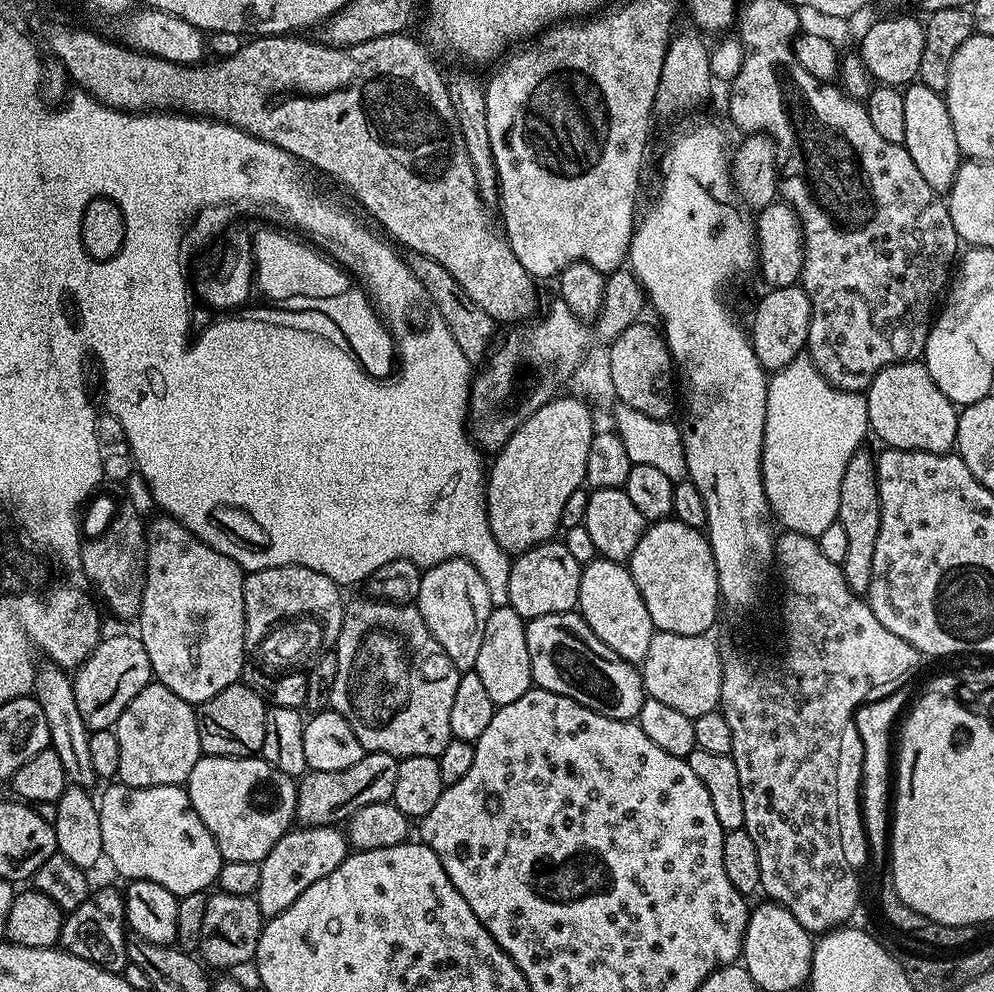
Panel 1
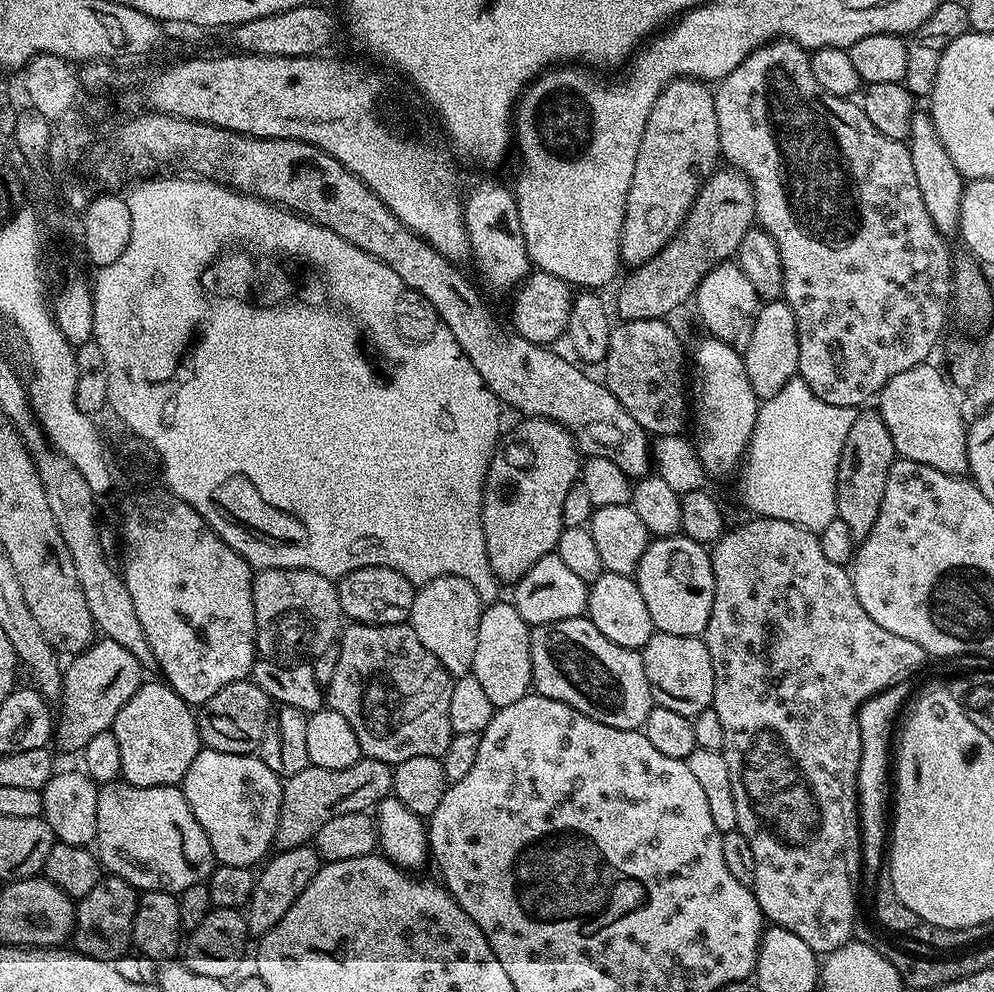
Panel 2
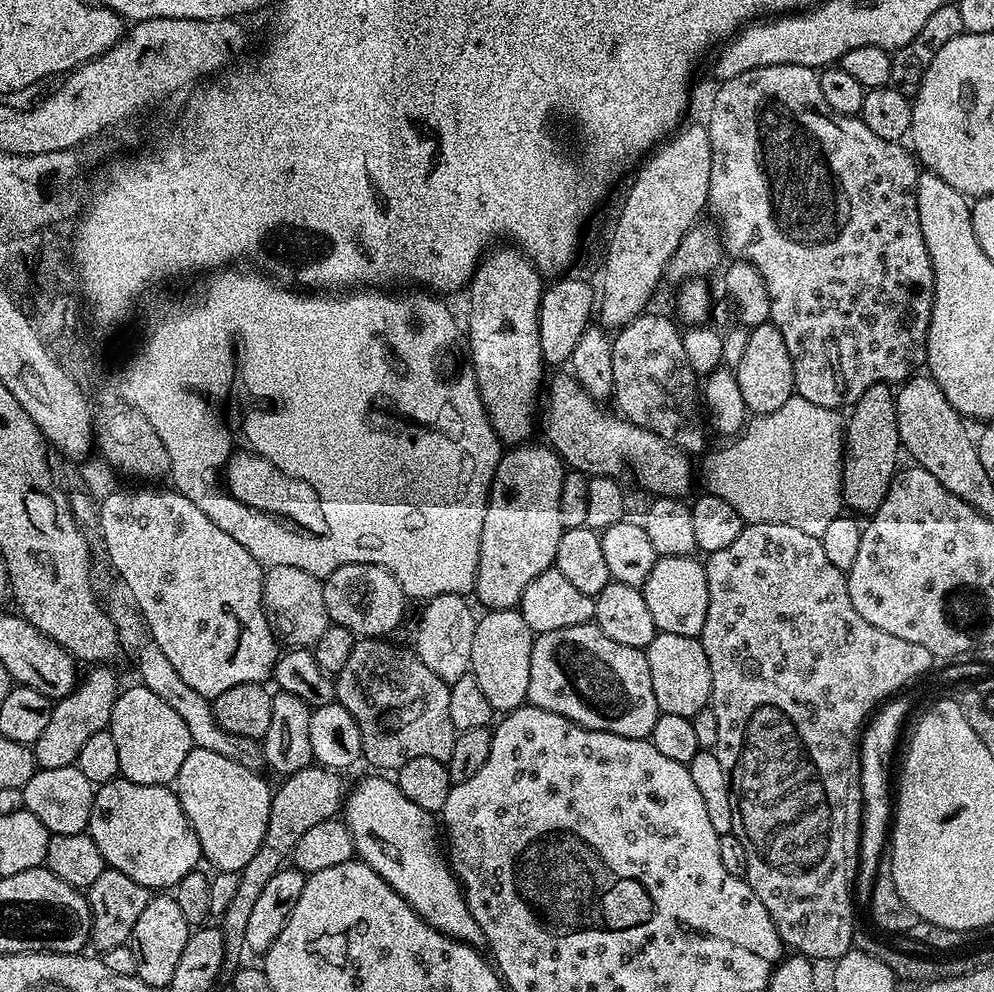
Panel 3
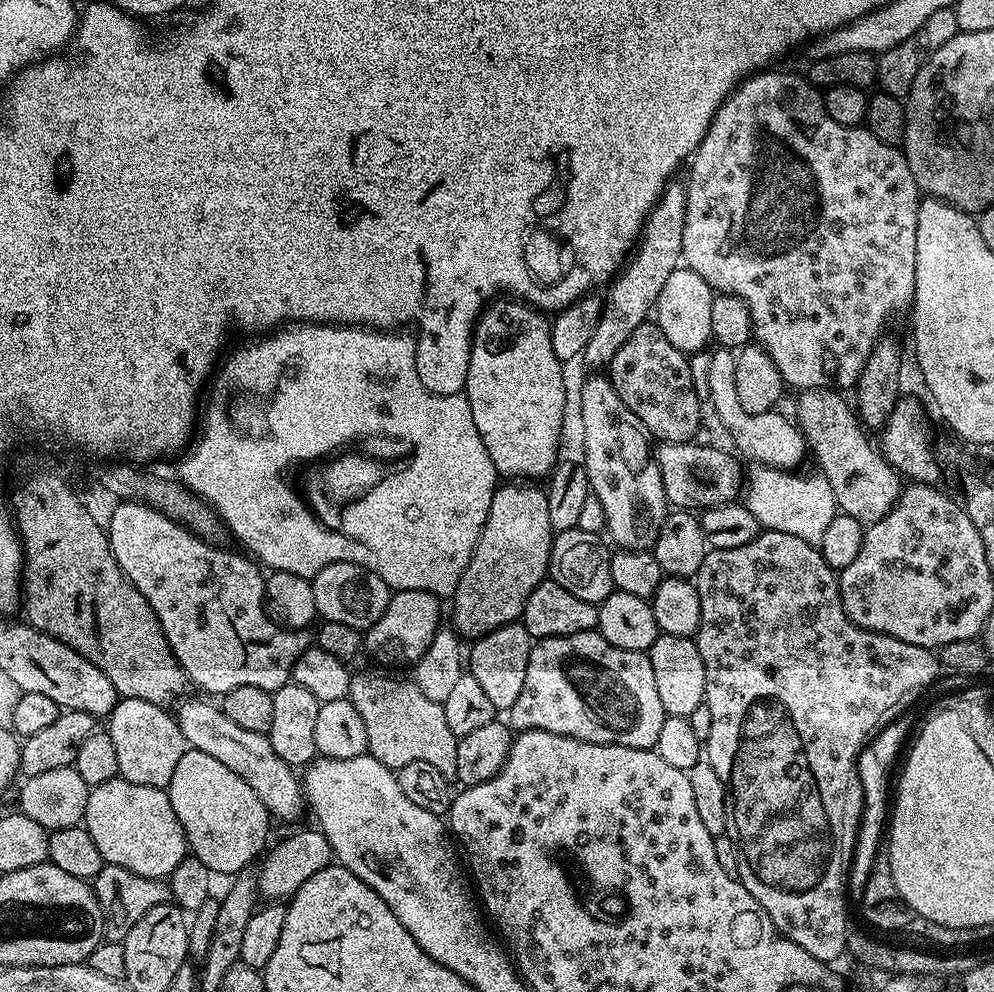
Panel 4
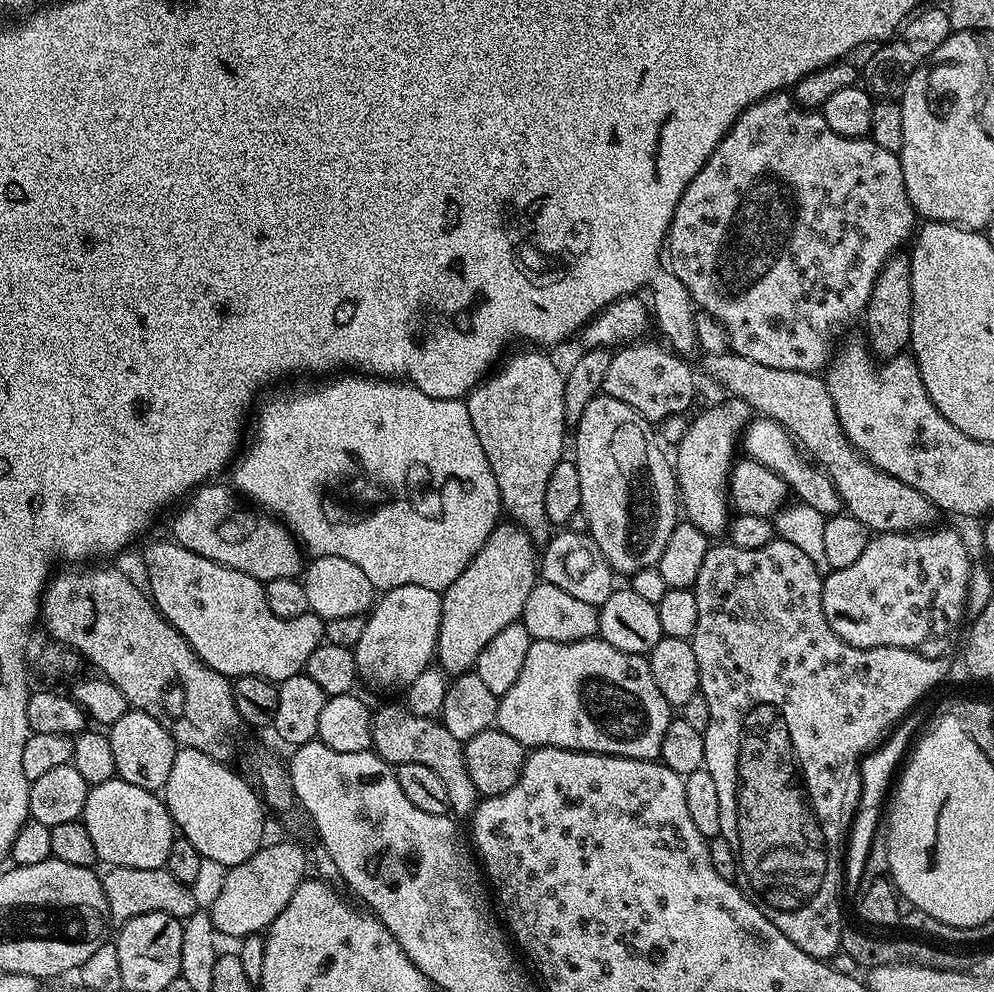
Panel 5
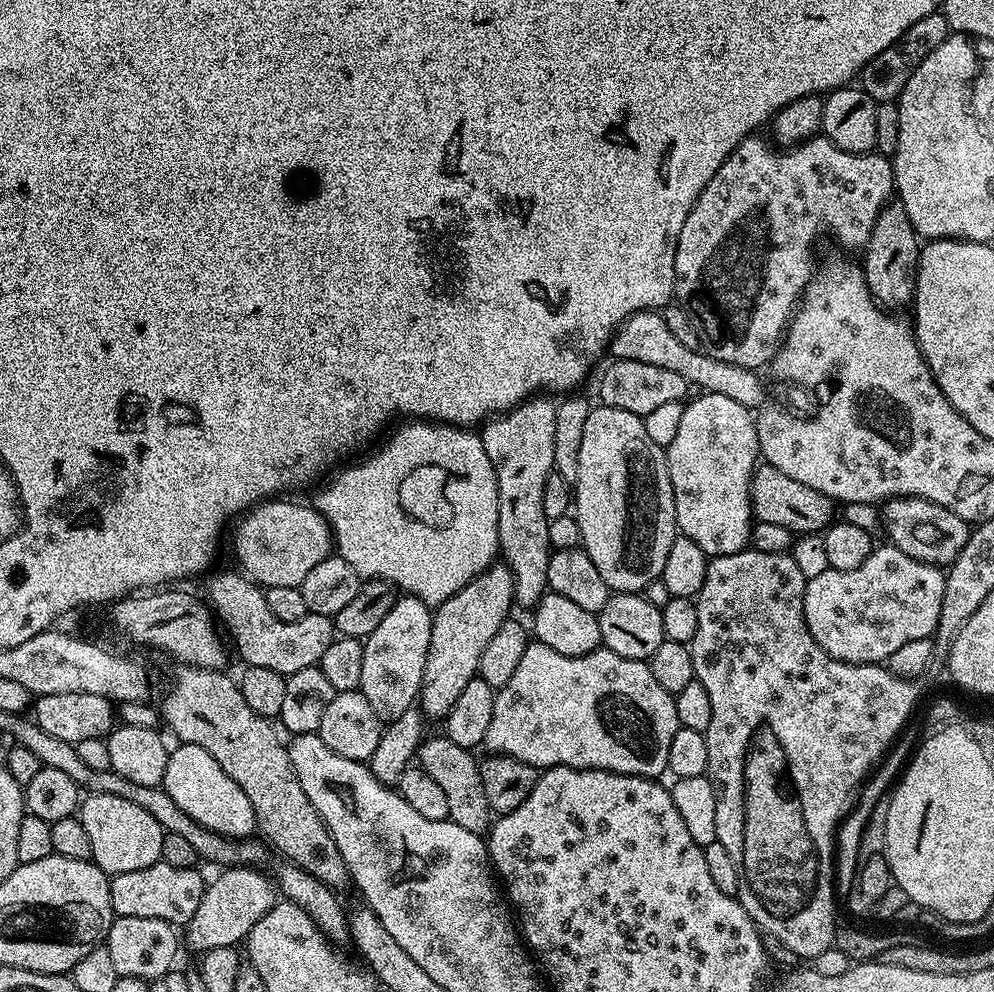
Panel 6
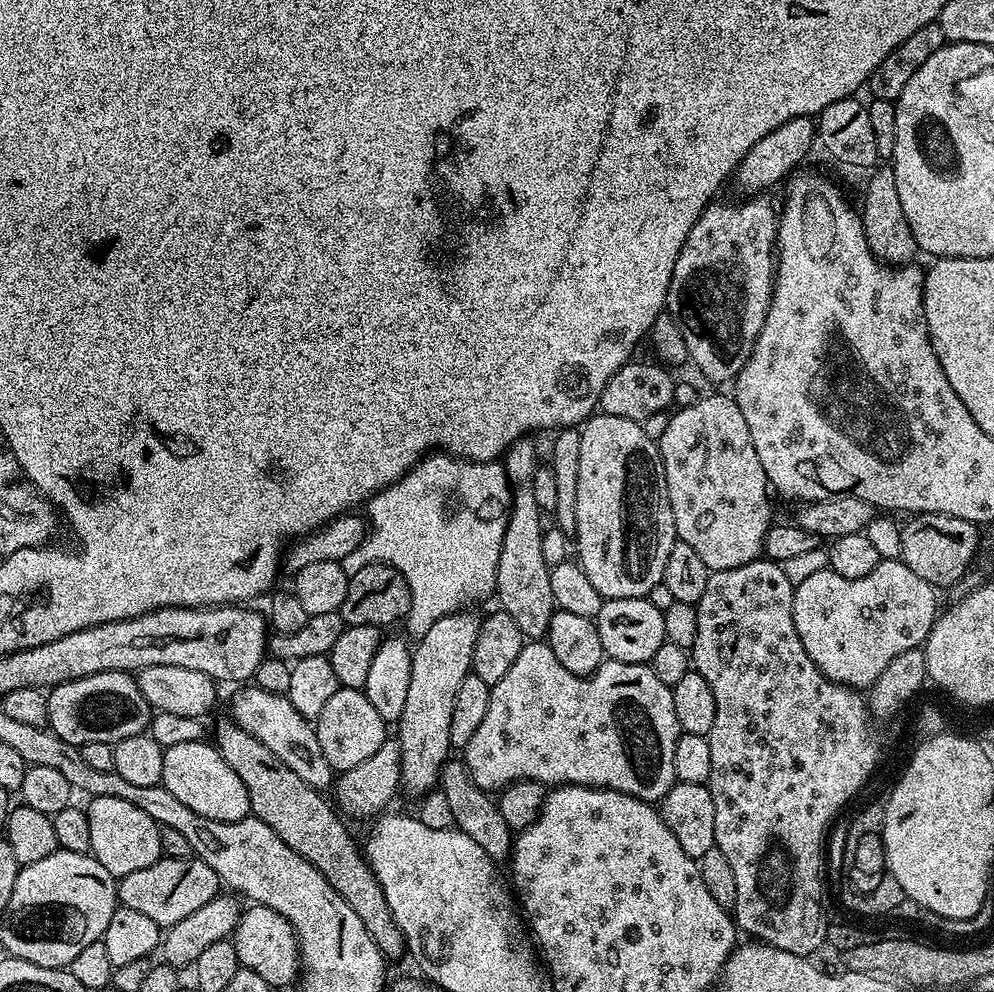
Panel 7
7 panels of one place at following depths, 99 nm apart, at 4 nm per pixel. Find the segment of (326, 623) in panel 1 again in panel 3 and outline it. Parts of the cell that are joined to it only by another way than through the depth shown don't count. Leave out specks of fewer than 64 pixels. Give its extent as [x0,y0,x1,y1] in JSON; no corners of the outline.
[262,566,330,648]

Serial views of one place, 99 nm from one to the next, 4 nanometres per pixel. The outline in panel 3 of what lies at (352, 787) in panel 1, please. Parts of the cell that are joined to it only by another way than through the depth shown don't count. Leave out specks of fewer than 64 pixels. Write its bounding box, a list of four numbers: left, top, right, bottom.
[220,766,346,974]

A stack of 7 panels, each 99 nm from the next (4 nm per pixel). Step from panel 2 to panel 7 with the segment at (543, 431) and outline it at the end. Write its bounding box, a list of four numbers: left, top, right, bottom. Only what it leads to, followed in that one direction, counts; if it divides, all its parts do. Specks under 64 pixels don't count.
[398,610,481,798]

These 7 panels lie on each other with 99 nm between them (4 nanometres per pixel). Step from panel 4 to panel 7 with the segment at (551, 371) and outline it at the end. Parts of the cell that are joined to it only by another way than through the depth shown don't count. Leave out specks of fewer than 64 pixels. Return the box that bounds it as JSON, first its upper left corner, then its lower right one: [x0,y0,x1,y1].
[495,439,557,638]

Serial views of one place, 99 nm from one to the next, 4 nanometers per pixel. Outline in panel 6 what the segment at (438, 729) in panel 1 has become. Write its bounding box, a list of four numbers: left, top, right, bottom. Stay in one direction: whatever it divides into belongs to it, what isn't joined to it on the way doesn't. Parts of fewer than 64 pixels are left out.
[418,734,494,836]

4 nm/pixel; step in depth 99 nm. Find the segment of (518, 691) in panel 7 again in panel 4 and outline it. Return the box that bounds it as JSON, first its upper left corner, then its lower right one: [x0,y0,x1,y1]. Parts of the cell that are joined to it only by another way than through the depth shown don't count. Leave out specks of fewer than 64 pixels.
[506,630,664,748]

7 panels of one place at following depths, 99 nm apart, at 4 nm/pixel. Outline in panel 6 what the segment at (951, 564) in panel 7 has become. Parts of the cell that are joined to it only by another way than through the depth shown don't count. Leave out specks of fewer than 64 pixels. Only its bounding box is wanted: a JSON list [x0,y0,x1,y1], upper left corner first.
[882,496,970,566]

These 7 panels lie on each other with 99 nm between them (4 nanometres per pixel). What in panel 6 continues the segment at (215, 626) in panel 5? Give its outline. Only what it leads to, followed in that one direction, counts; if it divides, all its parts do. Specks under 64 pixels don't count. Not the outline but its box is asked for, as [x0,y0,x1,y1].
[203,570,338,678]

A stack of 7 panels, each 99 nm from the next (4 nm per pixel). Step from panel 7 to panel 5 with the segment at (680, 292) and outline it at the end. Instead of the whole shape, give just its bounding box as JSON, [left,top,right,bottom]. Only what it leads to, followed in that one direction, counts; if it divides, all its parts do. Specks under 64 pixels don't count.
[666,91,918,374]

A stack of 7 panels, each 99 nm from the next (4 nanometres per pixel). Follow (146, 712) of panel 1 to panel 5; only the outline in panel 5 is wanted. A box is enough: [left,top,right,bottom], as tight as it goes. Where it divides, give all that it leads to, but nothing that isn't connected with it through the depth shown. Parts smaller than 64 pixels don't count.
[107,710,178,793]

